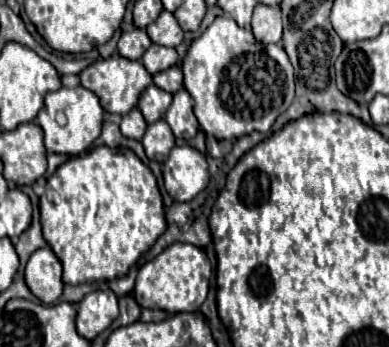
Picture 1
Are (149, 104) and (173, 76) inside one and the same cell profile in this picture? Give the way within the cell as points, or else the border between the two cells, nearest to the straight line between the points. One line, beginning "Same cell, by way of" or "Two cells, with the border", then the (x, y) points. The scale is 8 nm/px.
Two cells, with the border (153, 84), (156, 84), (158, 87), (160, 87), (160, 89), (163, 89), (165, 92), (173, 94)

